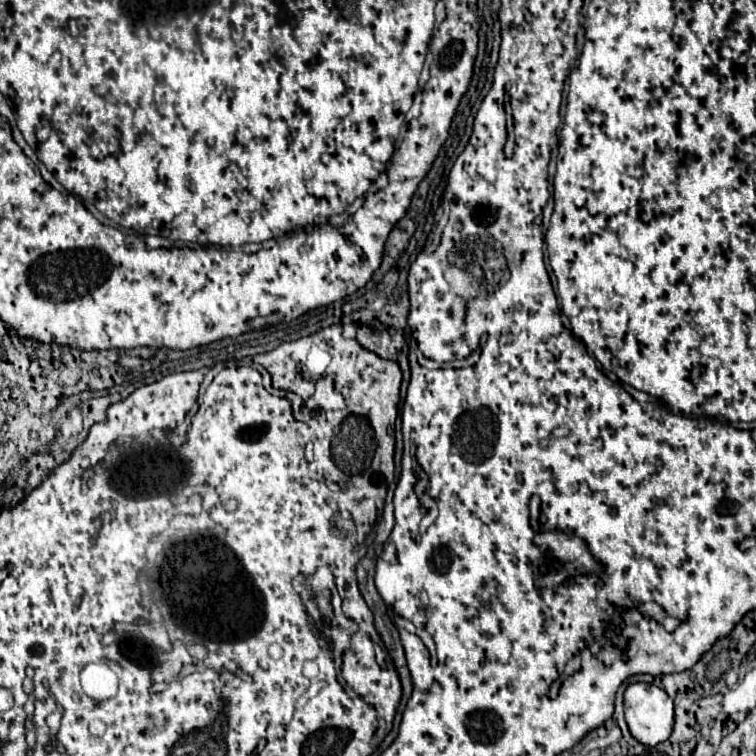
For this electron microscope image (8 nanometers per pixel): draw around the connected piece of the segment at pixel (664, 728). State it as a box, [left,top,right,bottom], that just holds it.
[624,683,674,747]

